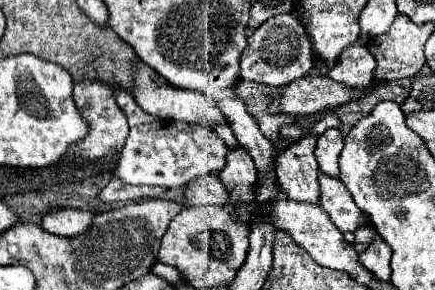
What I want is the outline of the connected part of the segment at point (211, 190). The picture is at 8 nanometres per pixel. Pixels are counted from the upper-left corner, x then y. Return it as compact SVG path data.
M206 174L200 180L194 180L186 190L186 204L216 204L224 208L224 204L228 204L228 192L222 186L218 174Z

